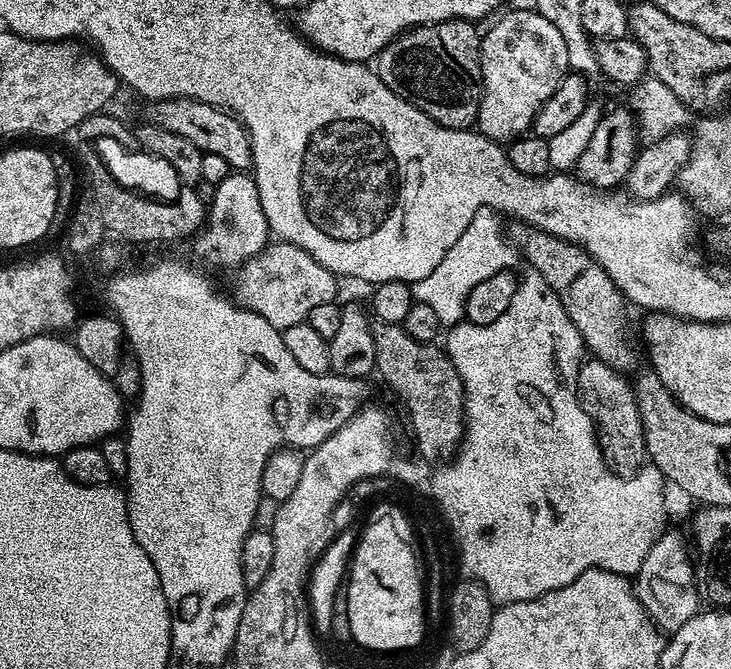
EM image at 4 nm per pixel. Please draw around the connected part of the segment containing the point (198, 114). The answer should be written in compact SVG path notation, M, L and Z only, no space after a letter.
M185 96L155 101L151 108L151 119L155 123L194 142L194 146L198 146L202 153L219 154L221 158L226 158L229 169L248 170L253 167L252 140L248 137L248 129L231 112Z

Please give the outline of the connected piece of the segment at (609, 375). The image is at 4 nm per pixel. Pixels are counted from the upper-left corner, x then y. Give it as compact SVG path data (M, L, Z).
M588 358L580 365L576 390L580 404L588 411L588 417L596 425L600 451L608 461L608 467L617 476L625 478L639 473L645 467L648 451L644 441L644 426L636 401L636 390L630 383L629 377L606 366L601 360Z

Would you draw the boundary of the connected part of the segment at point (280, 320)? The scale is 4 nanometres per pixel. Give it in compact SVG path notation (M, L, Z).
M283 242L269 243L256 256L251 256L235 269L236 281L230 296L240 307L266 318L278 329L305 323L314 306L333 303L336 297L336 273L326 270L306 250Z

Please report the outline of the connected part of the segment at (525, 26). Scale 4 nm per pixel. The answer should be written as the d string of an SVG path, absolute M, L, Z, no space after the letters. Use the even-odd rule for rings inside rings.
M531 7L508 12L480 41L484 97L480 99L479 131L497 142L511 142L531 129L538 110L568 75L568 55L554 22Z

